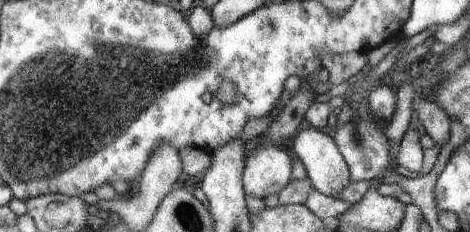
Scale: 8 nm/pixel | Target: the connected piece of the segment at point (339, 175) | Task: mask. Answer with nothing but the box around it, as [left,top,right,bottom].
[291,128,351,197]

